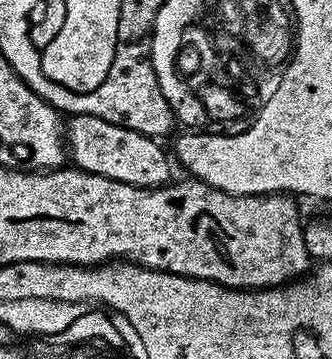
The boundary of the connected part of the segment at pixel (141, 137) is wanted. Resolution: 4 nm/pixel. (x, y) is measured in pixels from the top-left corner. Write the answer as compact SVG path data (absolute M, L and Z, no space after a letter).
M69 115L64 128L67 155L72 166L92 175L123 181L136 187L163 187L170 182L170 152L168 155L160 147L162 144L150 135L135 133L135 129L120 127L94 115Z

